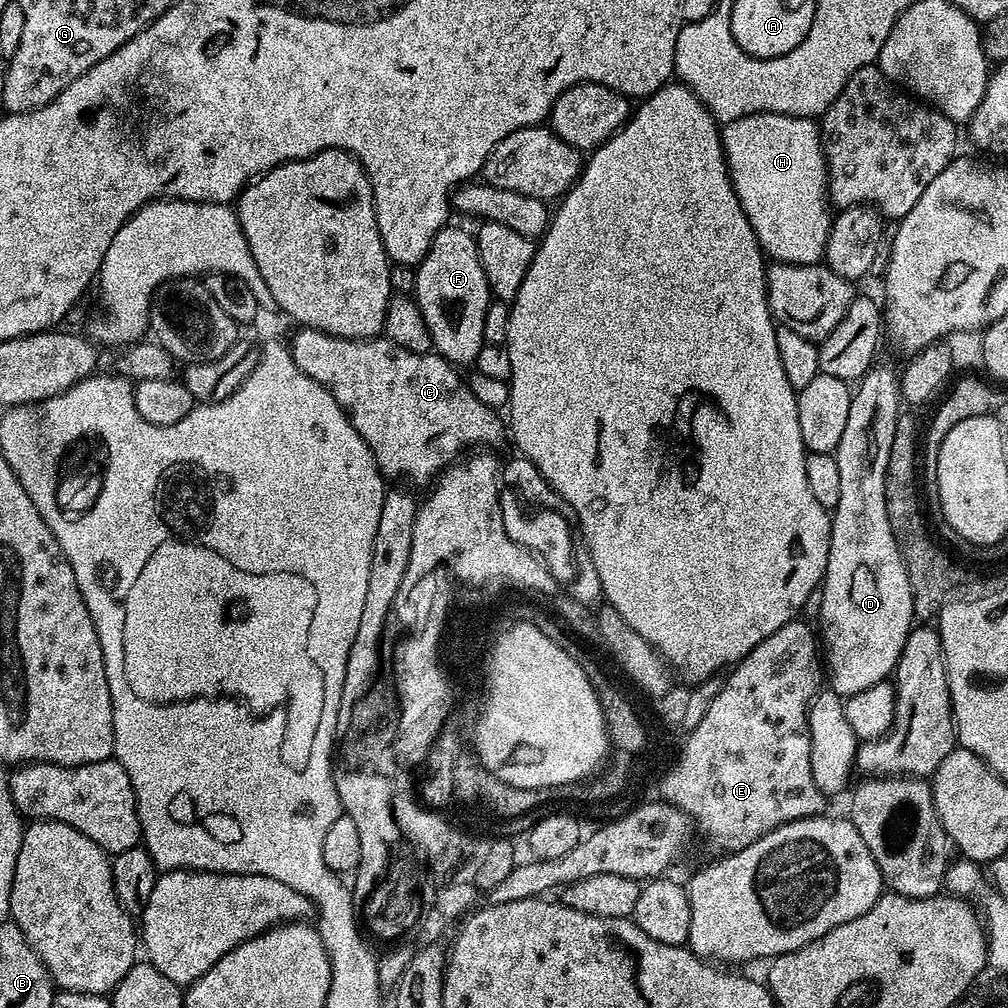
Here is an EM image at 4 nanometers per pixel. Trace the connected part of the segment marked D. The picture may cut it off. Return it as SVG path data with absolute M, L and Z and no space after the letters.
M874 366L855 385L846 430L842 430L842 442L838 442L834 453L842 481L842 498L838 498L838 506L831 513L832 537L821 587L818 632L826 653L827 687L842 698L885 683L895 673L902 646L906 646L906 638L914 627L908 571L886 514L886 466L890 462L890 446L894 446L894 430L902 415L900 377L897 369L880 367Z

